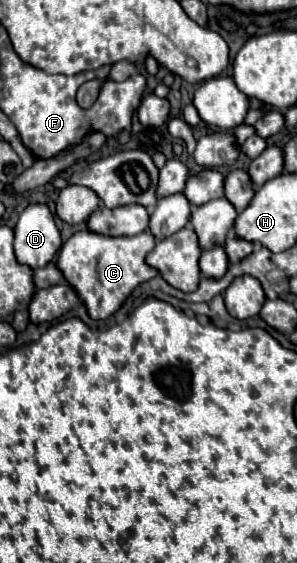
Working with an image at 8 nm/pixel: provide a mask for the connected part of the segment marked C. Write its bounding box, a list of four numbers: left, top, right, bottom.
[57,231,157,319]

